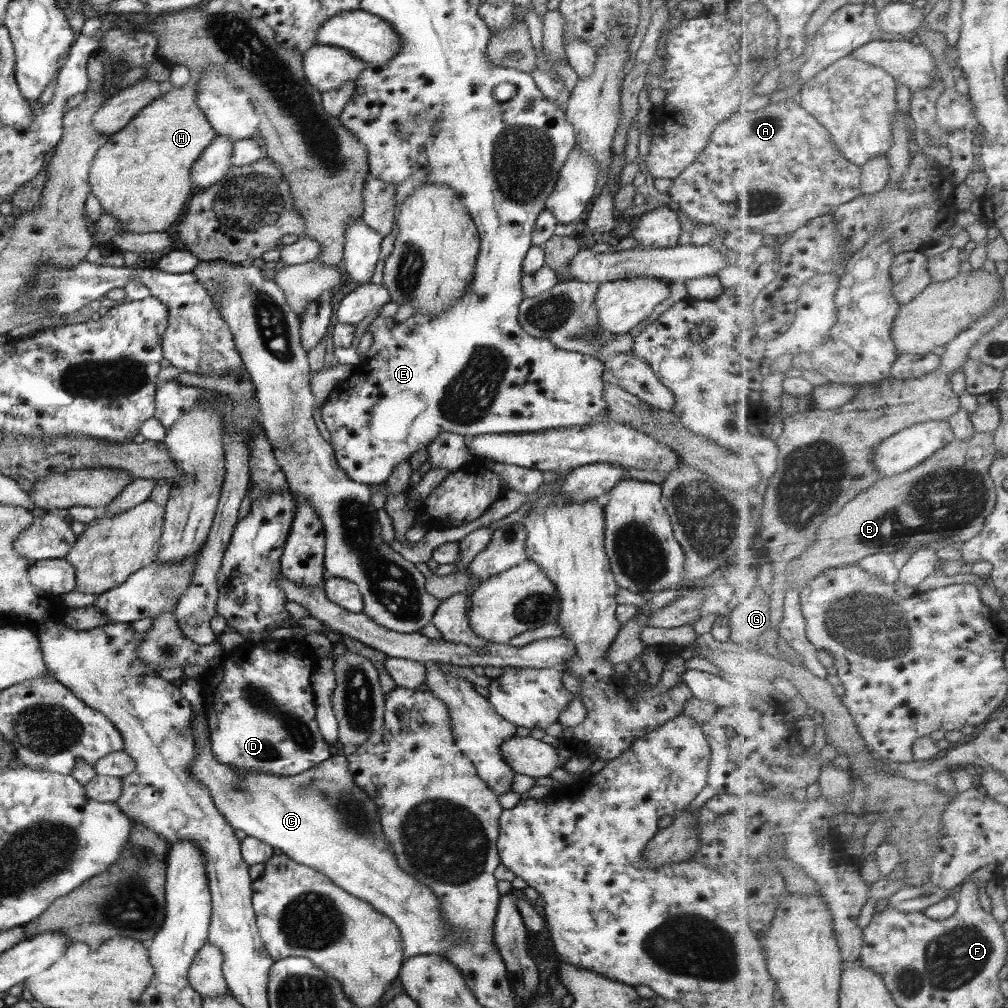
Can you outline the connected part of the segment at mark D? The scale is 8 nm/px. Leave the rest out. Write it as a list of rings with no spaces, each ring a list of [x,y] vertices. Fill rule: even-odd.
[[[269,639],[268,645],[254,645],[247,641],[243,646],[238,646],[230,652],[224,651],[222,656],[222,664],[218,669],[204,671],[202,677],[203,695],[204,695],[204,712],[208,720],[209,740],[211,744],[211,752],[216,760],[220,760],[222,764],[232,764],[234,768],[240,768],[244,772],[262,772],[262,774],[276,774],[276,776],[294,776],[300,772],[310,770],[316,764],[328,760],[332,757],[330,754],[331,744],[323,740],[316,720],[316,702],[314,698],[314,691],[311,686],[311,677],[313,670],[313,657],[305,648],[304,644],[299,640],[273,640]]]

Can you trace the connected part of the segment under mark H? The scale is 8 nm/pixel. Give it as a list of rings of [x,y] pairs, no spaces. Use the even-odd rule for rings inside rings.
[[[197,82],[171,87],[164,95],[140,110],[130,123],[99,148],[89,171],[91,192],[100,201],[106,213],[112,213],[123,226],[122,231],[132,233],[162,232],[172,226],[185,212],[192,192],[190,172],[205,148],[217,138],[206,115],[196,104]]]

